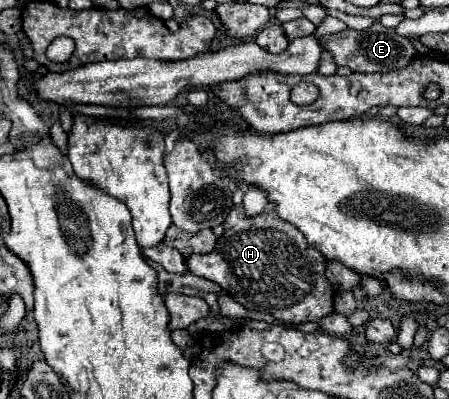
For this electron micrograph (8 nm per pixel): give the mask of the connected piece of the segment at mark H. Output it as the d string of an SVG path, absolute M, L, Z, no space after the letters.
M235 205L225 219L225 233L223 233L223 253L211 251L207 255L191 255L187 259L187 269L203 279L209 279L223 287L227 293L233 295L237 303L247 307L249 311L265 311L273 315L277 321L285 323L307 323L319 321L325 315L333 313L333 289L325 277L325 263L327 259L313 247L307 245L305 237L287 221L283 221L275 213L275 205L267 205L259 215L249 217L243 205Z

